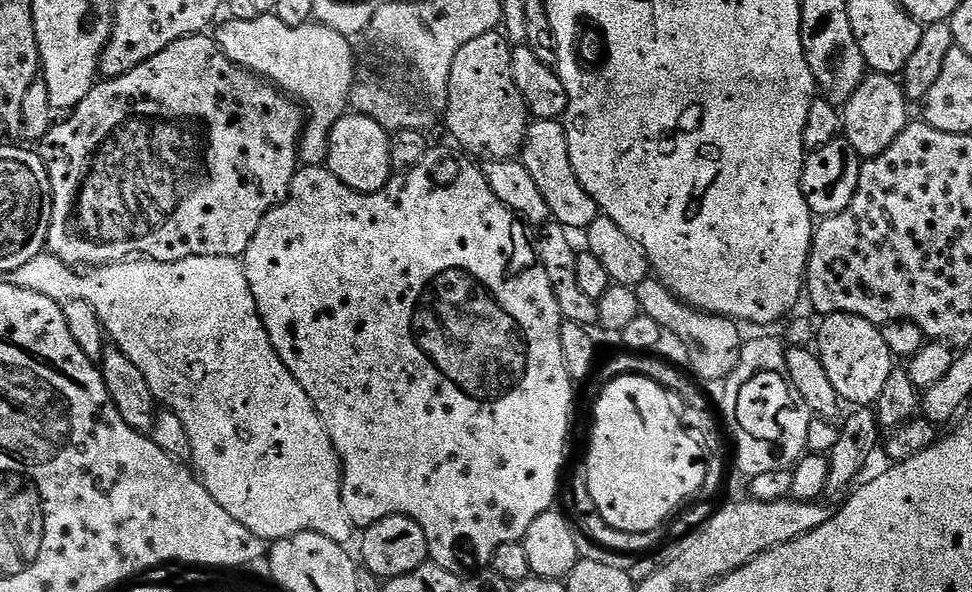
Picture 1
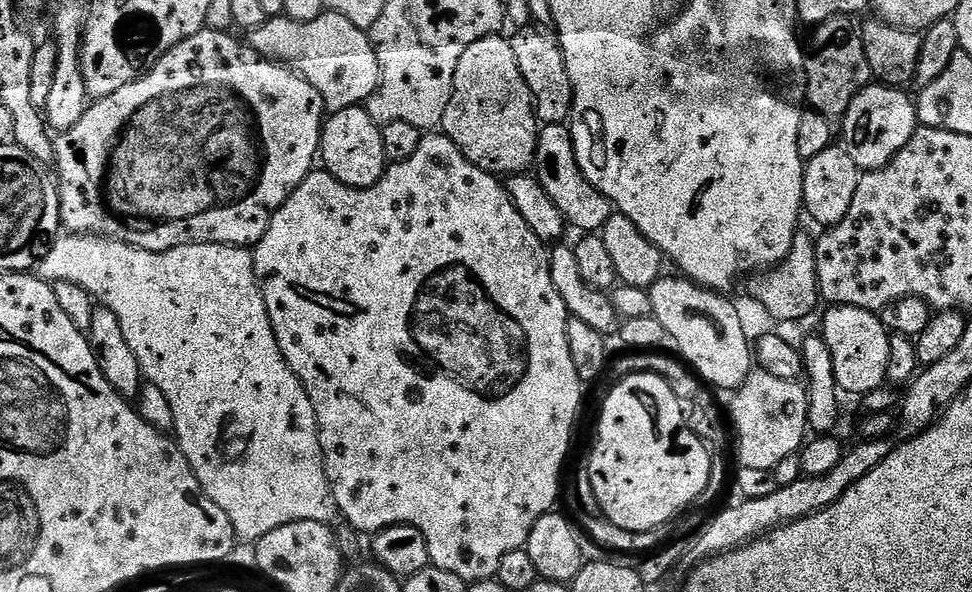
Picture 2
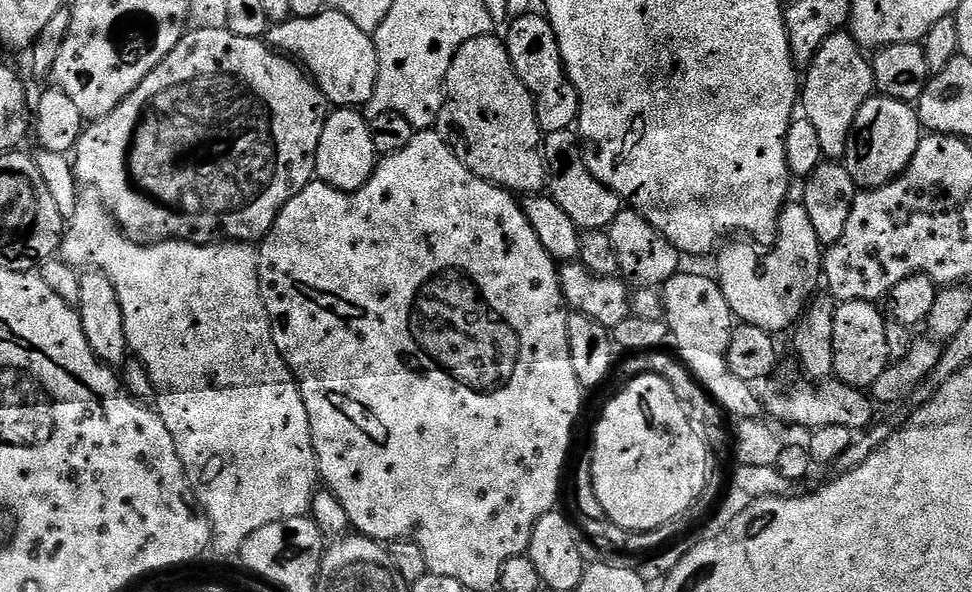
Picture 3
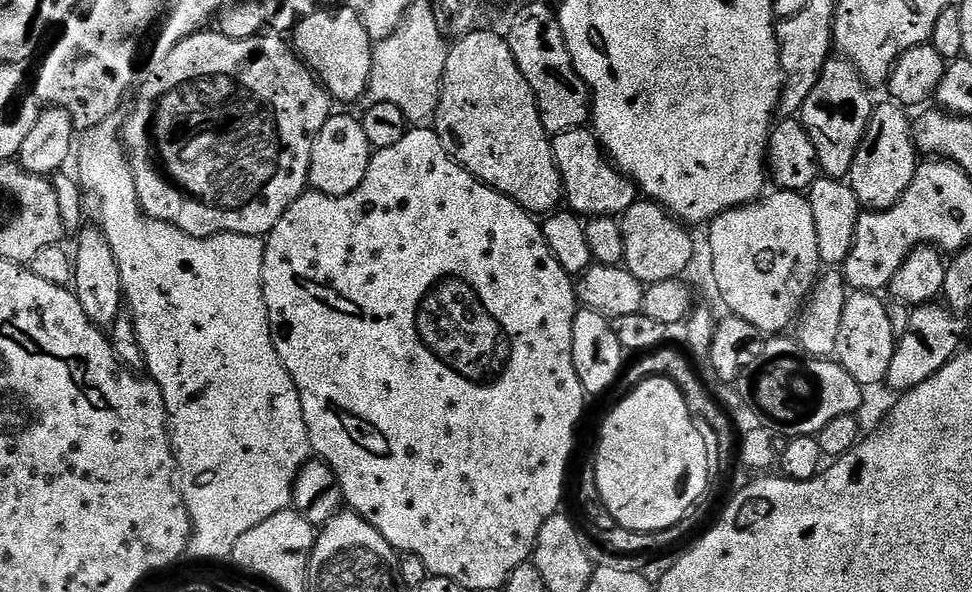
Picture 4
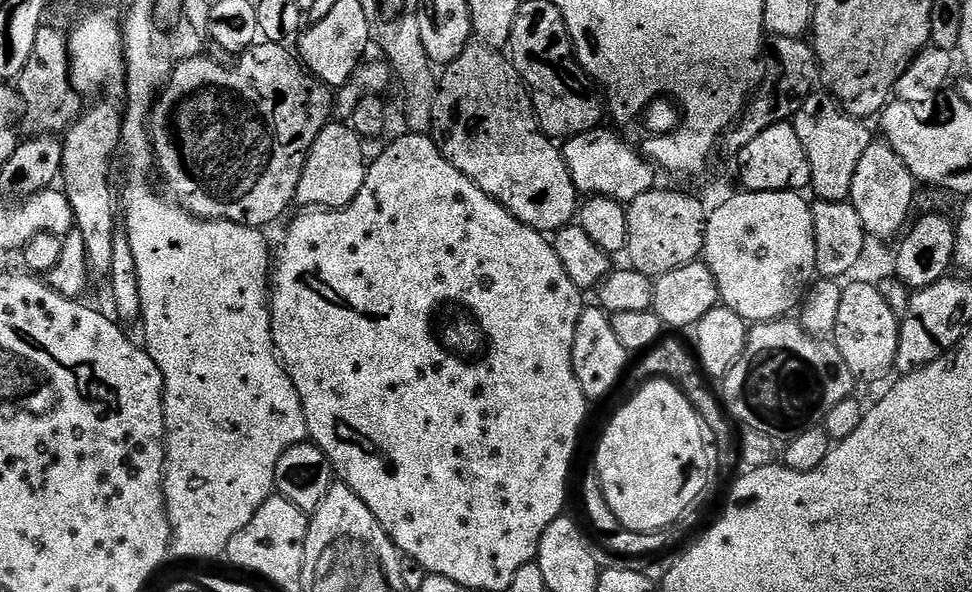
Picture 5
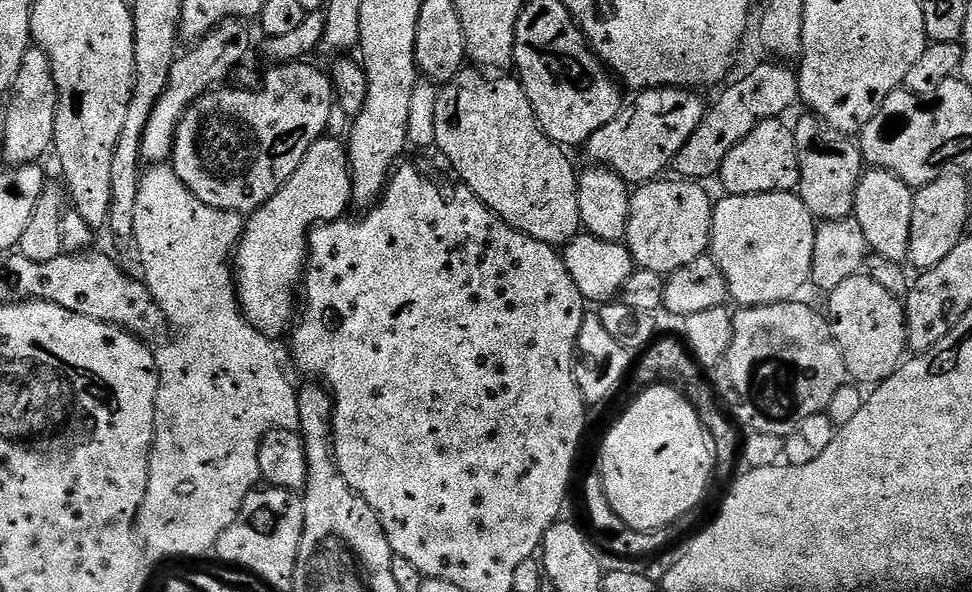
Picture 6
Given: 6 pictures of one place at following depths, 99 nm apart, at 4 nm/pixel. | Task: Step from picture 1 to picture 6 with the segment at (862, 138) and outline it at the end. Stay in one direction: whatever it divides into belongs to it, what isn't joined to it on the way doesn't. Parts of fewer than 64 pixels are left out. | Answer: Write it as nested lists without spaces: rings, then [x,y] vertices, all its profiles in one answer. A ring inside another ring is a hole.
[[[869,167],[861,176],[854,198],[854,219],[862,226],[862,234],[866,234],[868,247],[875,255],[899,264],[908,260],[914,200],[913,188],[885,168]]]

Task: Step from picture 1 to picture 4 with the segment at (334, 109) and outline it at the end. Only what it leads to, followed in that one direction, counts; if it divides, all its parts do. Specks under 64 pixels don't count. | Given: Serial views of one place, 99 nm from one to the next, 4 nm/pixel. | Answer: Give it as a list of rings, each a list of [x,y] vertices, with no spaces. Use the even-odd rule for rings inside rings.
[[[349,6],[327,8],[303,17],[297,23],[290,36],[294,51],[332,95],[333,101],[340,103],[341,100],[344,104],[363,101],[370,82],[374,43],[354,9]]]

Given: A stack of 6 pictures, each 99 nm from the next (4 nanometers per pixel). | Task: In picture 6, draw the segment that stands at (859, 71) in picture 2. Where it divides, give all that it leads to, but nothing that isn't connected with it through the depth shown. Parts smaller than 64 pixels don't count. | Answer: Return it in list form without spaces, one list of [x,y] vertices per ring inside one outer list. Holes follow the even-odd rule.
[[[807,115],[794,128],[800,167],[800,201],[817,221],[849,219],[854,213],[858,182],[866,171],[864,155],[861,154],[859,143],[855,139],[823,123],[819,116]]]

